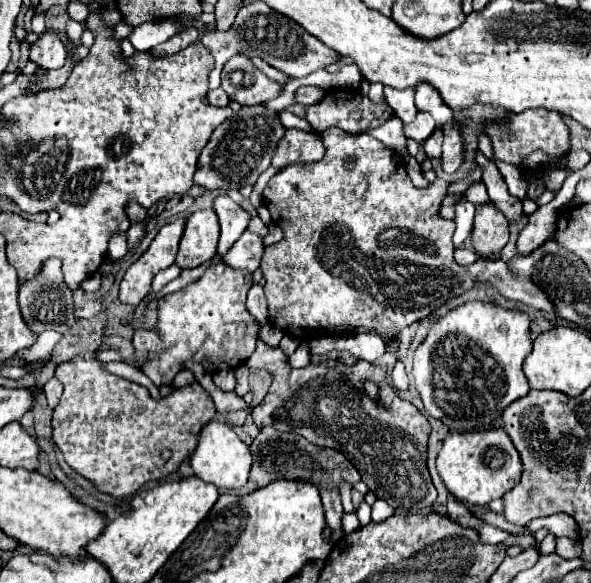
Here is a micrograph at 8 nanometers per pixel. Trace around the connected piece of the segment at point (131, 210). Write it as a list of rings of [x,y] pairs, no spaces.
[[[134,200],[126,205],[125,211],[131,222],[141,222],[141,220],[145,220],[145,216],[147,216],[147,210],[141,208]]]

